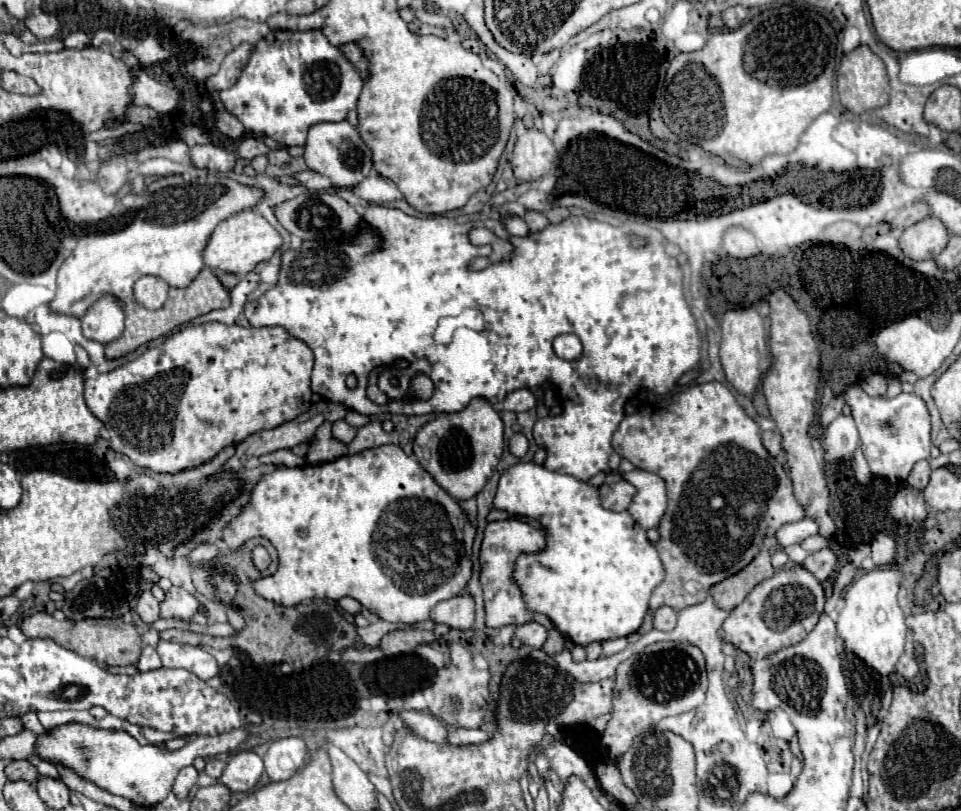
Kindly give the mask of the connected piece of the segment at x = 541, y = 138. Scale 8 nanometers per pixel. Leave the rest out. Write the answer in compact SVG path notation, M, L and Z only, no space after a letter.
M526 129L526 133L516 139L510 157L514 177L518 181L536 181L550 171L556 157L558 153L554 143L542 131Z

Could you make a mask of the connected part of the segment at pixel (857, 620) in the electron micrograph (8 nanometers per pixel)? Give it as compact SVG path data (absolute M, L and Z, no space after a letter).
M874 569L866 575L862 575L860 579L856 579L850 589L846 589L846 595L844 595L844 609L836 621L838 625L838 637L842 641L842 647L844 651L852 651L856 657L860 657L870 669L874 669L876 673L880 675L890 675L894 670L894 665L898 663L900 655L904 653L904 639L906 639L906 623L904 623L904 613L898 605L898 587L904 579L904 573L896 571L896 569Z

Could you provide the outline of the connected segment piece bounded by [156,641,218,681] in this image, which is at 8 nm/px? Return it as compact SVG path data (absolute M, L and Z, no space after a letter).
M160 641L156 651L158 651L164 667L180 667L180 669L192 671L196 677L200 677L204 681L218 675L216 659L200 647Z

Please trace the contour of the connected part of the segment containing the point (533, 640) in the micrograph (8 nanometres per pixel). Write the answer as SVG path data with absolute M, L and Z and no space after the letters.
M524 623L524 625L518 625L516 631L514 631L514 637L522 643L522 645L530 645L530 647L536 647L540 649L548 637L548 631L540 625L540 623Z

